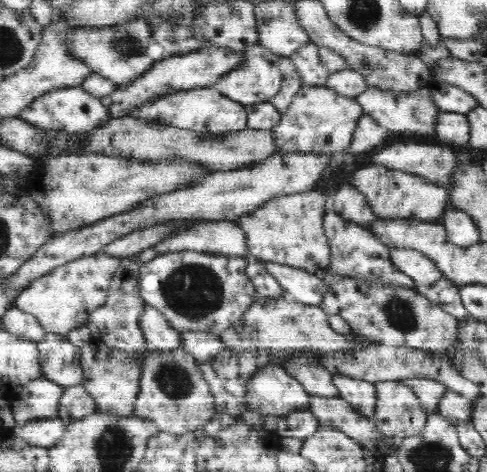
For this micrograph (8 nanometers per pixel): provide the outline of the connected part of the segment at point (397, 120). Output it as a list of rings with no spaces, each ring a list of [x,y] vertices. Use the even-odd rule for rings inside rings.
[[[422,87],[412,92],[392,92],[370,88],[356,97],[366,115],[371,116],[380,126],[388,129],[390,134],[400,133],[420,136],[432,136],[436,128],[436,118],[441,110],[432,99],[430,87]]]

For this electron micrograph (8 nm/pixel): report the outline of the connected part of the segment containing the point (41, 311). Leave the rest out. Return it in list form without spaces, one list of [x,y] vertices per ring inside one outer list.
[[[102,251],[67,262],[44,277],[32,282],[14,300],[14,306],[22,310],[22,312],[34,315],[38,322],[46,329],[47,333],[67,335],[71,330],[86,325],[90,313],[106,302],[110,282],[115,277],[119,264],[120,259],[114,256],[107,256]]]

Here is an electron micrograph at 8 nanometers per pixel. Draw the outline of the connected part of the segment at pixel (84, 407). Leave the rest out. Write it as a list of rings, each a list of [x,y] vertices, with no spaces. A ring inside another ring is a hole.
[[[80,383],[76,386],[64,387],[64,392],[60,396],[60,408],[58,408],[56,416],[64,421],[64,425],[68,426],[72,421],[97,411],[94,397]]]

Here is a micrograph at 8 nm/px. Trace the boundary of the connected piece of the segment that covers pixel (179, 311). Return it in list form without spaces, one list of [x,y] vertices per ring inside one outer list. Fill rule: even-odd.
[[[184,250],[179,253],[159,254],[153,260],[140,263],[139,288],[145,304],[157,308],[172,328],[182,332],[200,331],[220,335],[224,330],[240,324],[241,318],[255,301],[255,287],[246,275],[247,257],[200,253]]]

